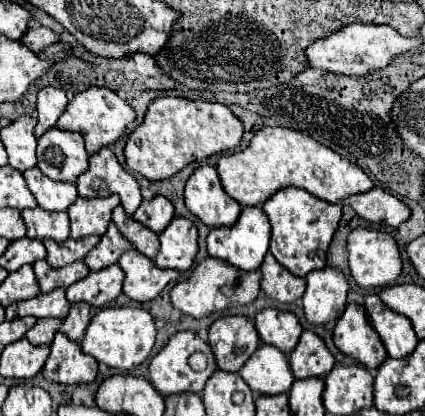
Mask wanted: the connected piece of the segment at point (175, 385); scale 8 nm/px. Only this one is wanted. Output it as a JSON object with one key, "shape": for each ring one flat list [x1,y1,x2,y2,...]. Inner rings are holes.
{"shape":[[177,332,175,336,171,336,171,340,163,346,163,350,159,354,153,356,151,364,149,364,149,382,153,384,153,388,161,394,161,396,171,396,171,394,183,394,183,392,195,392,199,394,205,386,205,382,209,380,209,376,217,370,215,366,215,358,213,358,213,352,209,348,207,342,199,340,195,332],[193,352,203,352,209,360,207,368,203,372,195,372,191,366,189,366,189,356]]}

